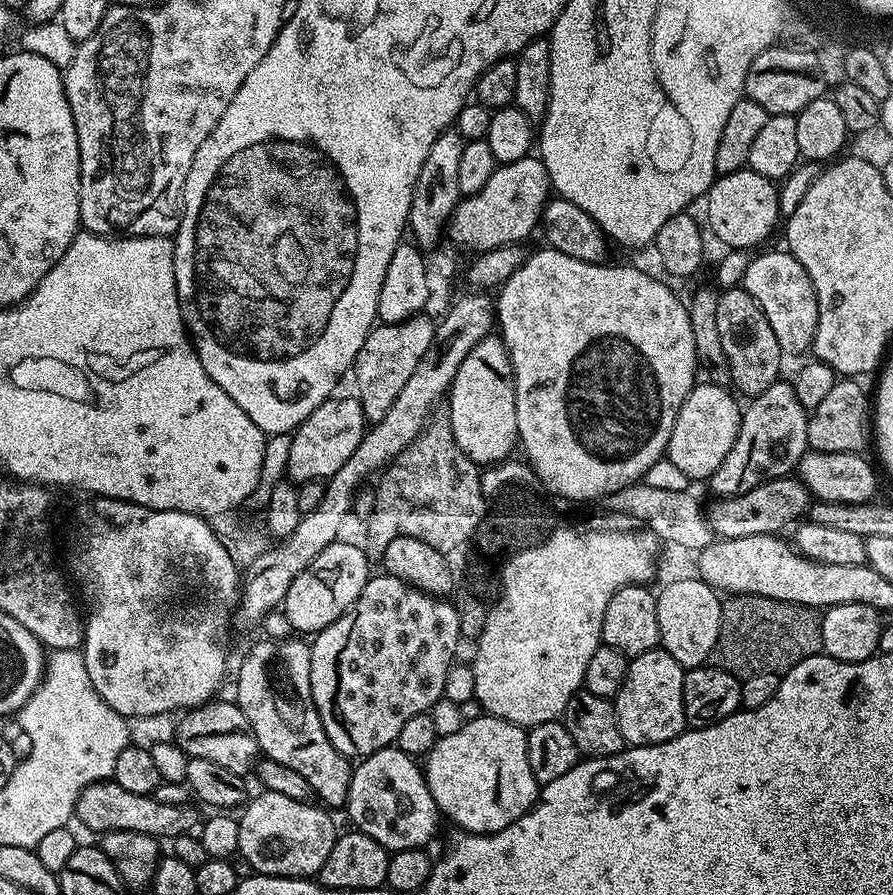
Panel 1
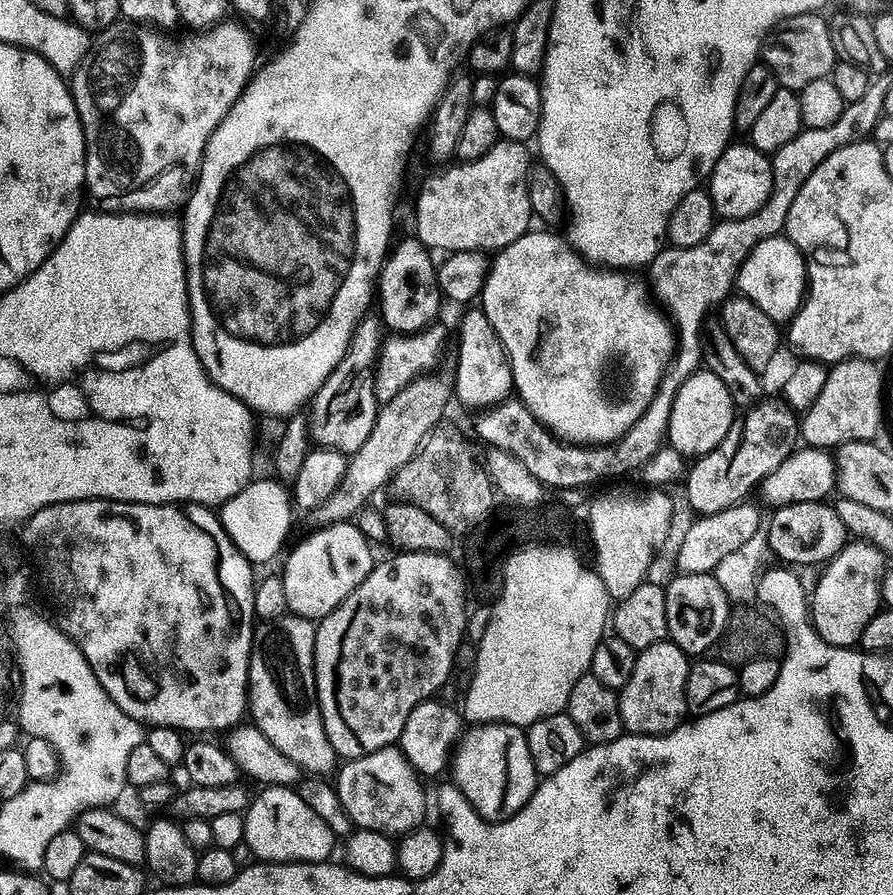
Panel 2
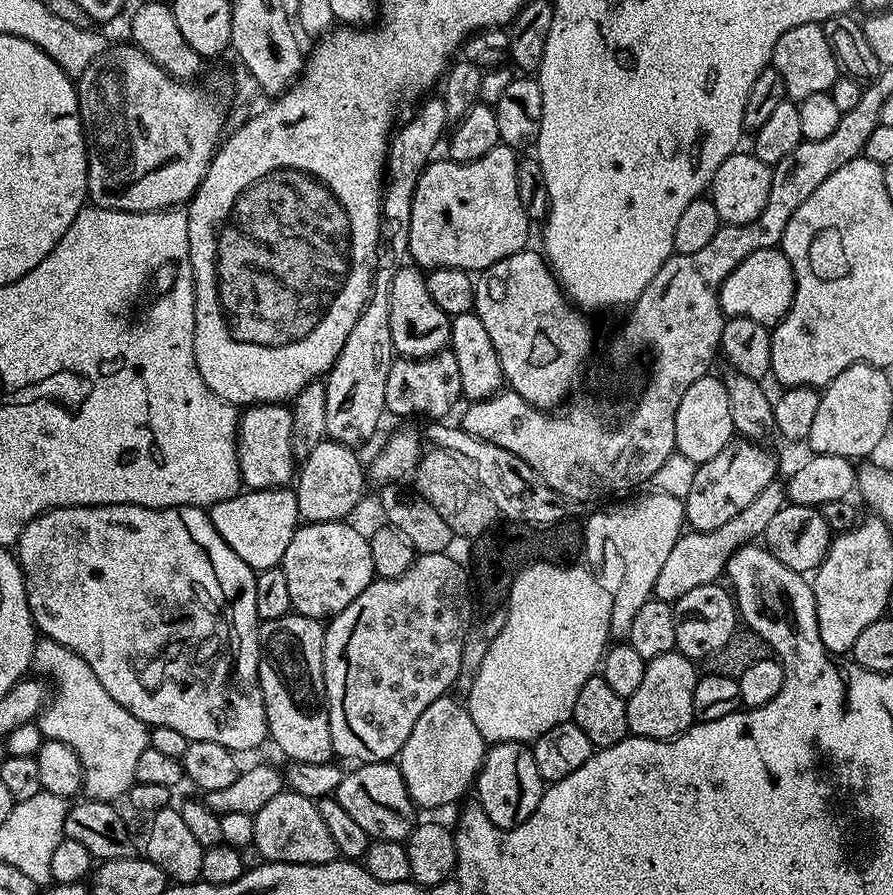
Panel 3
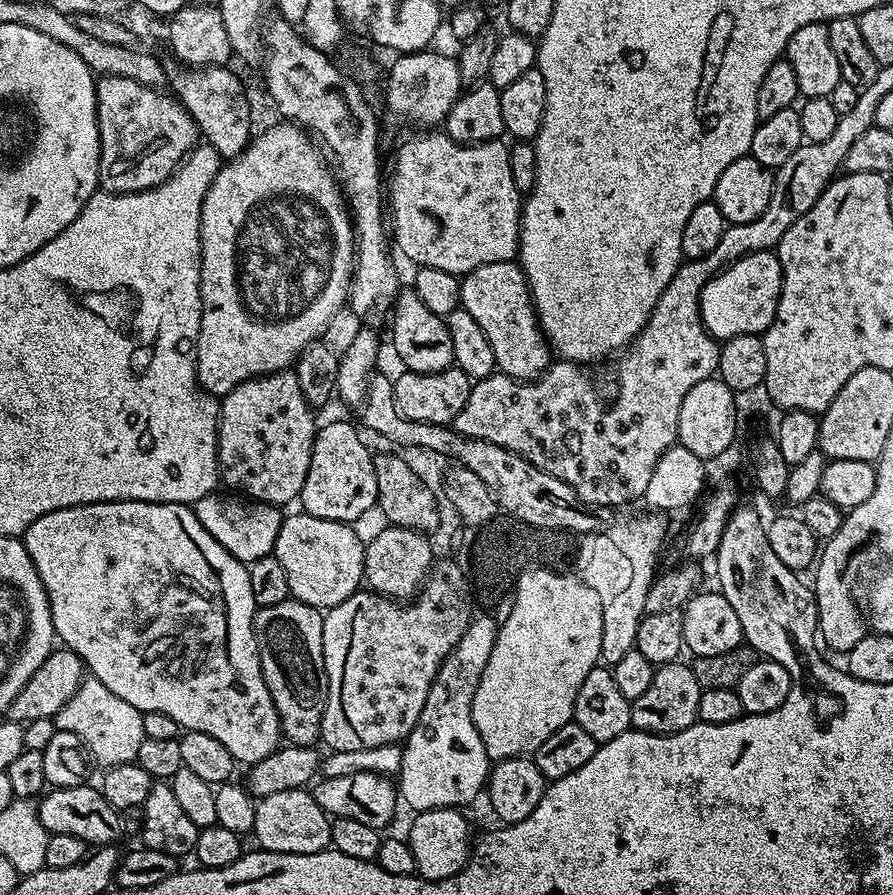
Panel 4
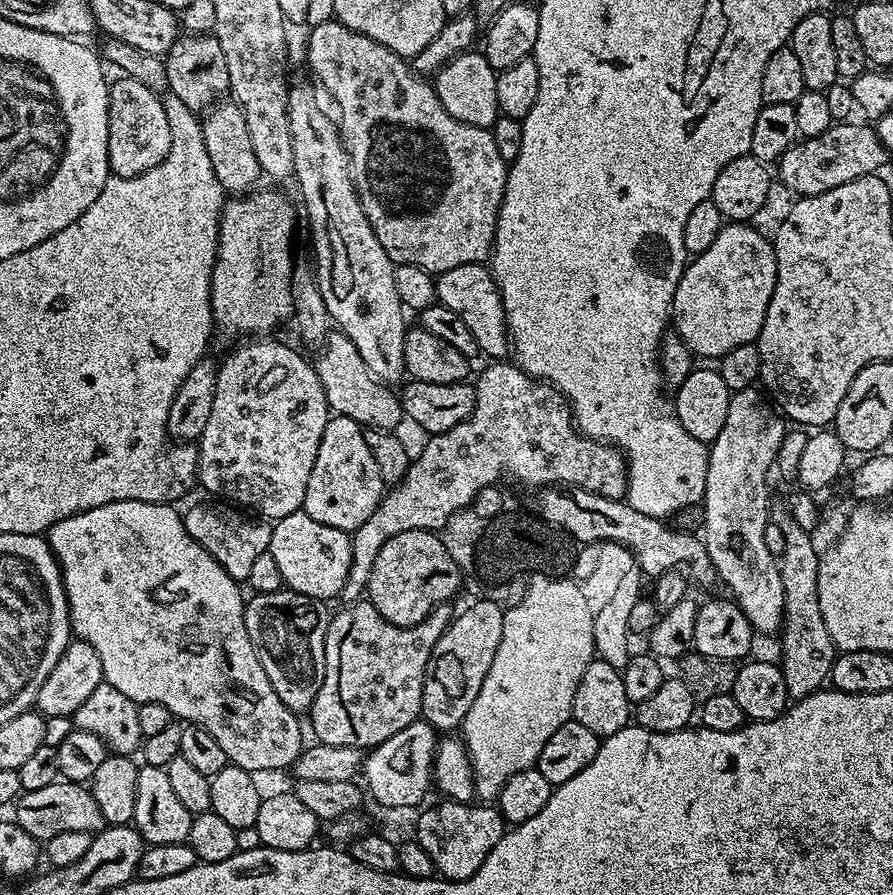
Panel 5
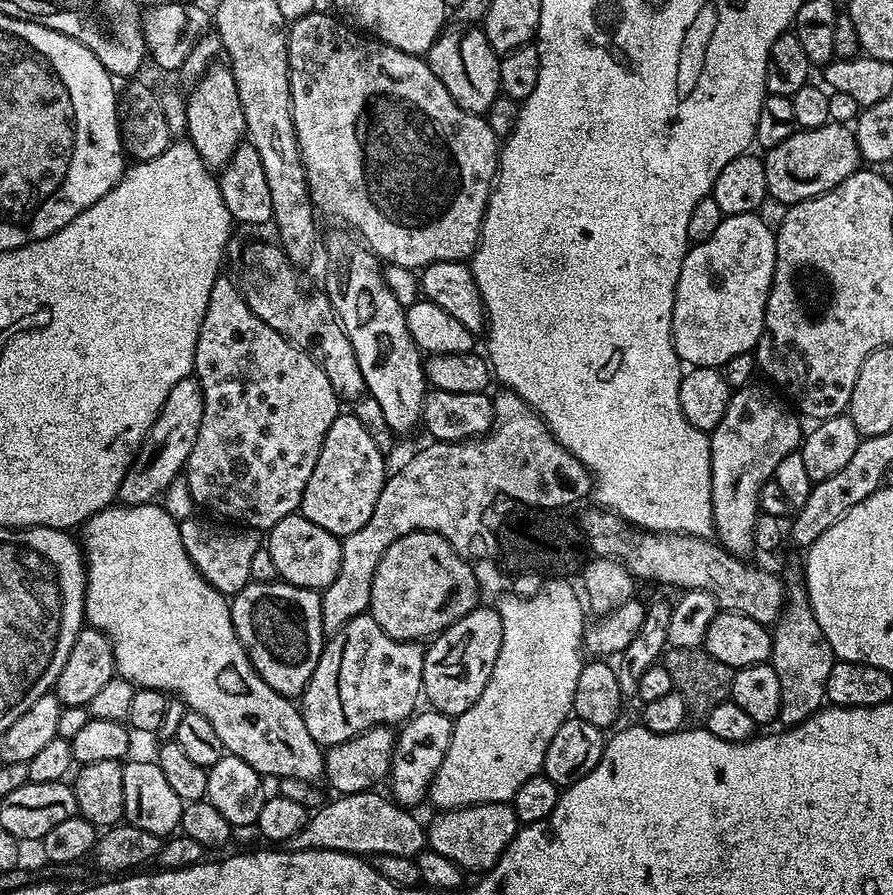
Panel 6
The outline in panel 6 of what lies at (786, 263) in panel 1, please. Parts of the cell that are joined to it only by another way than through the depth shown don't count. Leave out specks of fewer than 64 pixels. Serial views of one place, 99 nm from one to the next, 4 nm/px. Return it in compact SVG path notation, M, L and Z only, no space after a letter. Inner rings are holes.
M747 212L737 216L725 216L724 221L718 226L718 230L714 230L714 234L710 234L708 240L704 240L700 244L692 244L685 254L682 270L678 274L678 286L674 294L674 310L672 311L672 341L674 342L674 350L685 365L692 368L723 369L724 364L730 362L730 358L734 358L737 354L752 352L756 345L760 343L760 336L764 333L764 315L768 305L768 295L772 289L772 275L776 269L776 234L771 227L768 229L768 224L762 217L763 215L755 212Z

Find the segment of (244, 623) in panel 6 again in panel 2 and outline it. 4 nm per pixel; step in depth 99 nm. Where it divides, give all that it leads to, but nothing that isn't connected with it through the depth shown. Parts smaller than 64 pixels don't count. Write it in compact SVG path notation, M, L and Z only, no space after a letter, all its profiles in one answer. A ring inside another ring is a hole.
M283 615L279 620L257 627L248 659L248 707L251 723L290 762L316 778L328 778L337 771L338 757L326 734L320 704L316 701L316 671L314 670L314 642L316 624L301 616Z

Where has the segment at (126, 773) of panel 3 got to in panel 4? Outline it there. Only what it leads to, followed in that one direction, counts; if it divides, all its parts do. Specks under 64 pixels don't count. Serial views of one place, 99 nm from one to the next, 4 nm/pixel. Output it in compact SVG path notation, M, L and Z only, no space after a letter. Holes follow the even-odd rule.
M85 678L78 686L74 698L58 710L54 717L57 732L78 734L88 748L88 755L97 765L104 764L105 769L119 764L133 763L138 754L138 746L142 746L144 735L144 713L130 706L130 702L122 702L114 690L106 690L102 682L94 678Z

